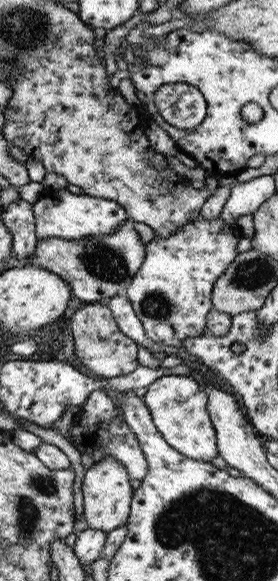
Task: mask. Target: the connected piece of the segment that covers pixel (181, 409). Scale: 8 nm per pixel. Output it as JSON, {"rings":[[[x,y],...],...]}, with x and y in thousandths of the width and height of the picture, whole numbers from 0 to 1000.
{"rings":[[[586,645],[529,664],[518,692],[586,756],[665,787],[755,795],[788,783],[773,735],[745,711],[752,680],[691,647]]]}

